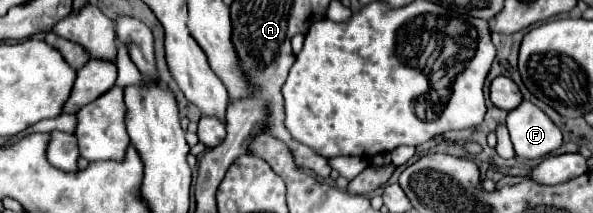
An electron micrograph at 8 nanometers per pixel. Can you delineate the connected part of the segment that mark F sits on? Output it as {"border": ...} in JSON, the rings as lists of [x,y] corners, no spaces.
{"border":[[[523,101],[507,115],[507,129],[517,157],[539,159],[561,147],[559,127],[533,103]]]}

